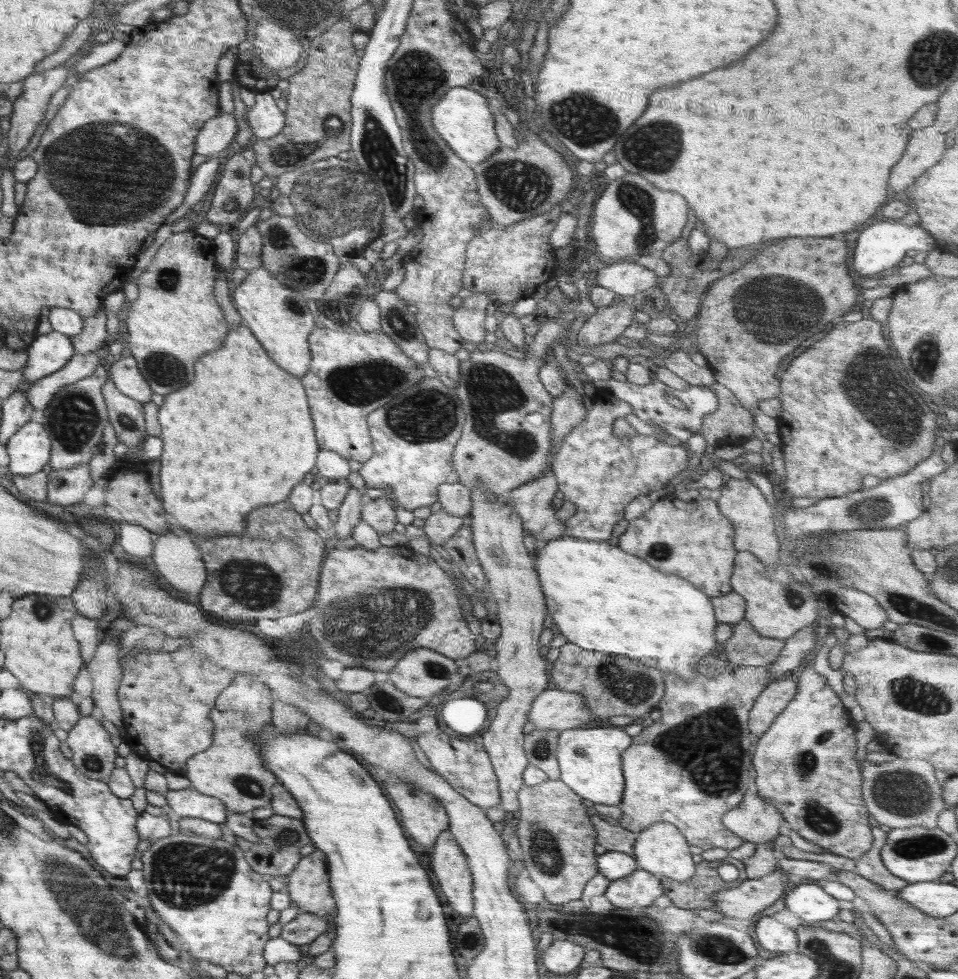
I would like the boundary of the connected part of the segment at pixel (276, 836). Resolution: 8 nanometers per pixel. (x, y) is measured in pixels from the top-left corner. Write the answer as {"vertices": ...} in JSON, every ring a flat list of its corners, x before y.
{"vertices":[[278,814,264,820,253,819,253,822,253,830,262,839,262,844,235,835,235,845,243,852,252,871,260,874,264,880,280,876,285,876,286,879,294,871,294,867,301,858,299,849,311,843,303,822,301,819]]}

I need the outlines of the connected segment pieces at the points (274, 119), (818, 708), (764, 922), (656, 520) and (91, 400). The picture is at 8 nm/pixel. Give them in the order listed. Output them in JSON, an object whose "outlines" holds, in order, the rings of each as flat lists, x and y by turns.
{"outlines":[[[268,90,255,93,256,103,249,109,246,118,256,138,272,138,287,123,285,112,280,110,274,100]],[[808,663,793,676,797,681,796,694,774,719,768,731,755,740,752,749,757,793,772,803,793,832,821,846,825,852,857,861,873,845,873,834,862,796,863,777,856,761,856,722,849,716,838,695,828,686,824,676,814,672]],[[758,916,754,938,762,950,790,952,798,944,796,931,776,921,772,916]],[[675,495,661,498,638,519,629,521,628,528,618,538,624,552,646,560,652,568,687,580,709,597,719,597,731,589,734,547,732,523,719,511,716,495,709,499,683,501]],[[99,366,90,376,74,384,64,385,39,414,39,421,52,440,52,470,78,467,79,464,89,463,94,456,96,446,102,442,100,438,104,426,109,421,106,401,102,398,103,386,107,380,104,366]]]}

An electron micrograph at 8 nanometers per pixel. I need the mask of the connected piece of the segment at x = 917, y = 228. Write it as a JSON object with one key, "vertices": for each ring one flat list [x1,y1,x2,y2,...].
{"vertices":[[882,220,860,231,854,250,852,268,861,277,878,277,884,270,896,269,908,251,932,251,936,248,935,238,919,224,908,226,901,220]]}

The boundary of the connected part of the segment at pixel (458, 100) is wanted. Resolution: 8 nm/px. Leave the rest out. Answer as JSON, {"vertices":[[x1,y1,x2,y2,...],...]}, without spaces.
{"vertices":[[454,87,448,90,432,107,431,123,438,136,469,164,485,161,502,147,494,130,491,101,473,89]]}

